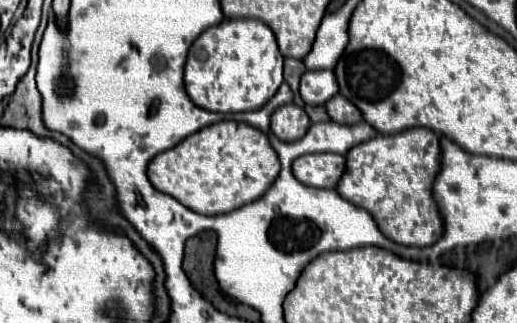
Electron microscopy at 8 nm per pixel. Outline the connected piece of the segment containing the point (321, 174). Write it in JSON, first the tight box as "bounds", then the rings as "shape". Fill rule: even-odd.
{"bounds":[292,154,344,188],"shape":[[[304,154],[292,162],[292,174],[306,186],[334,188],[344,172],[340,154]]]}

